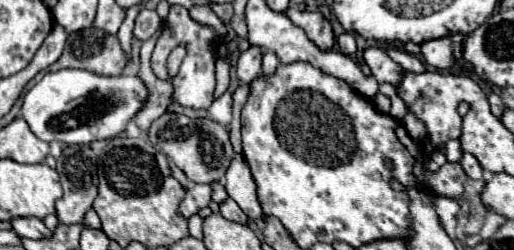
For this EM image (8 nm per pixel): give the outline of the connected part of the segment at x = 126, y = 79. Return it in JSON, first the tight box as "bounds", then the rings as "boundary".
{"bounds":[21,69,149,145],"boundary":[[[61,69],[47,73],[23,99],[21,115],[41,141],[87,145],[121,135],[127,123],[143,109],[149,89],[139,75],[105,77],[85,69]]]}

